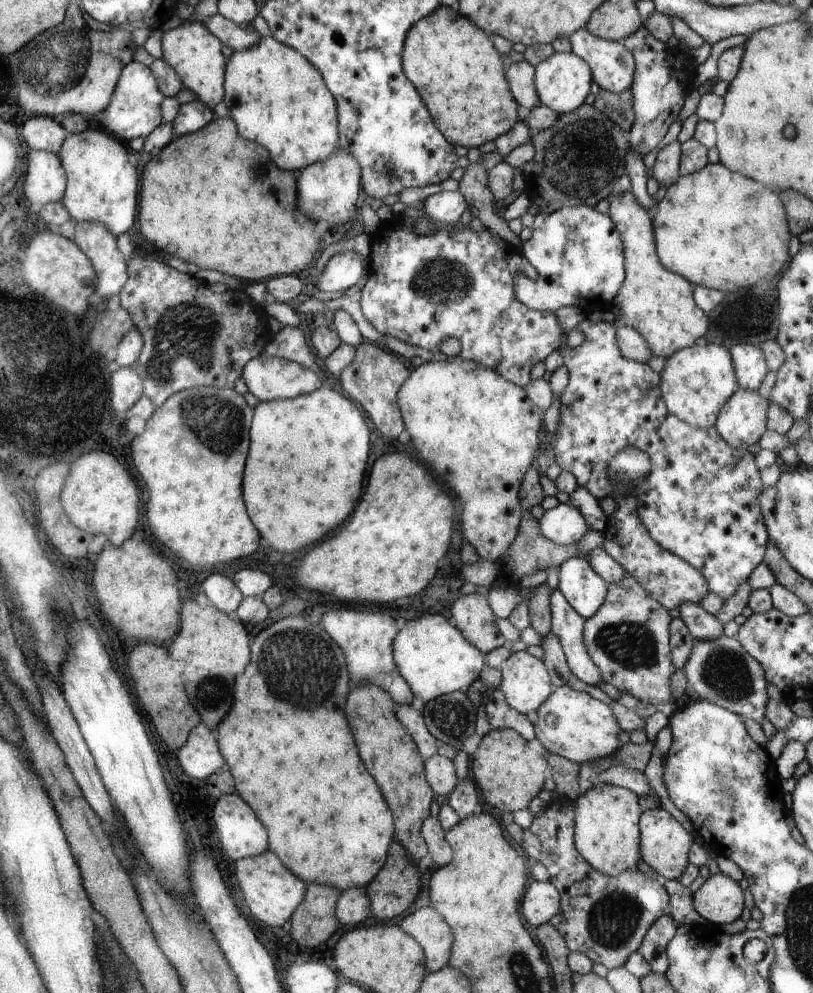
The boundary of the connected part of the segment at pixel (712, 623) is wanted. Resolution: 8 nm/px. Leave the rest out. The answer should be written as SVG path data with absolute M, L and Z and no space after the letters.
M682 603L678 610L693 640L713 641L723 635L724 622L718 620L718 617L708 613L701 606Z

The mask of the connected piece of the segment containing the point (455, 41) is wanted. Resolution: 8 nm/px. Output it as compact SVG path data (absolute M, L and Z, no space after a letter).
M442 4L431 15L412 25L404 43L402 64L404 74L418 89L435 124L449 143L464 148L480 148L484 143L495 141L515 126L519 103L512 98L507 76L504 76L502 58L490 34L462 16L456 6L450 8Z

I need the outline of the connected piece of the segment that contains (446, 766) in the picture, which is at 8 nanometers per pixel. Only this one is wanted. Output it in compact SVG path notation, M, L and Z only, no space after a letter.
M434 755L427 758L427 780L438 796L445 799L448 792L452 792L458 784L458 776L454 770L452 759L444 755Z

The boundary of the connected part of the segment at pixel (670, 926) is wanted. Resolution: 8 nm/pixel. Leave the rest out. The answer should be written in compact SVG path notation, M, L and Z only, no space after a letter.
M666 911L643 938L639 953L646 959L654 973L665 973L669 967L667 944L676 936L679 924Z

